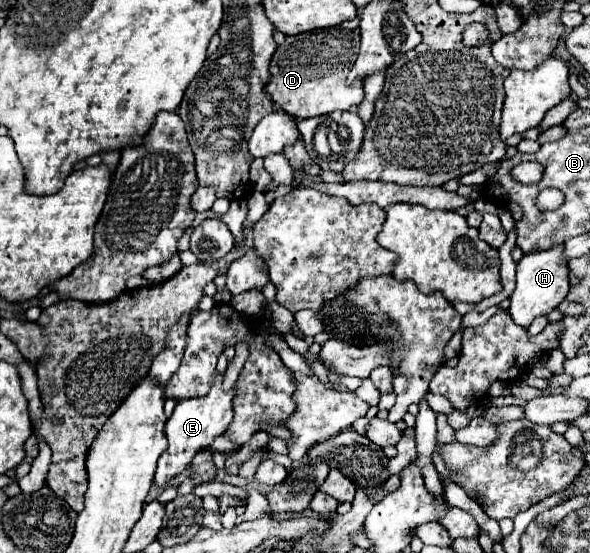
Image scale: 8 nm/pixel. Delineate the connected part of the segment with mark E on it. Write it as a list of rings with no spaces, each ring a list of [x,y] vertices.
[[[214,372],[214,378],[210,382],[210,392],[200,398],[190,398],[184,402],[178,402],[174,408],[174,414],[166,422],[166,438],[168,438],[168,448],[162,452],[158,460],[158,470],[156,470],[156,482],[158,486],[164,486],[172,476],[180,474],[196,456],[196,452],[204,446],[208,446],[216,436],[220,436],[226,426],[232,422],[234,408],[232,400],[236,396],[236,388],[224,390],[222,388],[224,374]]]

